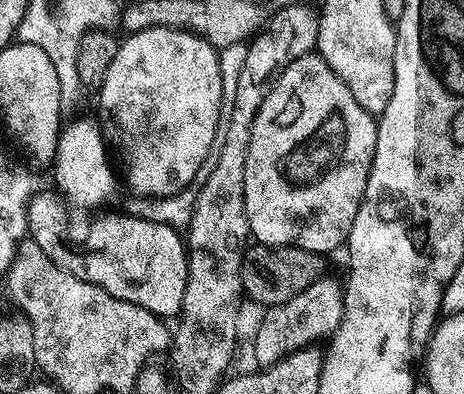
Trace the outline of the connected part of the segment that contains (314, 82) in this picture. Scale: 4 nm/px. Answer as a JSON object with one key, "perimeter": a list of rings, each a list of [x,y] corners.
{"perimeter":[[[319,52],[303,54],[298,60],[294,60],[281,73],[280,79],[274,84],[270,96],[262,100],[262,108],[258,108],[258,116],[254,116],[254,124],[250,132],[250,148],[246,152],[246,180],[244,181],[244,203],[246,204],[246,220],[251,237],[261,246],[281,247],[297,246],[300,249],[309,250],[310,253],[318,253],[323,256],[330,255],[331,250],[336,250],[345,245],[348,233],[354,224],[354,216],[358,216],[358,208],[364,199],[366,192],[366,180],[370,176],[370,168],[374,160],[374,148],[376,147],[377,119],[350,96],[350,88],[342,84],[342,80],[332,70]]]}

